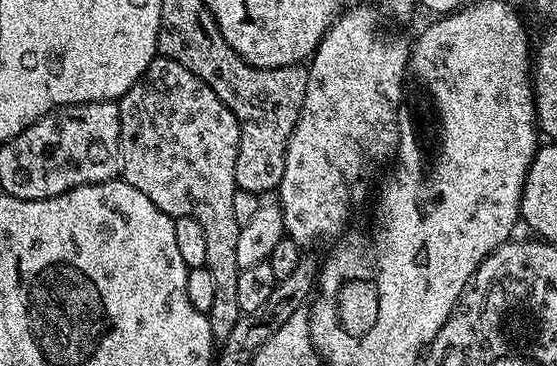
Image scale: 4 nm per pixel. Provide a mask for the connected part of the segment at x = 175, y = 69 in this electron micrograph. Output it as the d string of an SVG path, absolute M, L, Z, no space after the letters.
M156 56L146 71L128 88L123 98L117 99L120 116L120 148L122 149L121 181L132 184L136 192L144 192L160 212L171 218L191 218L204 228L207 241L206 267L212 272L212 280L216 283L216 297L212 300L209 312L210 327L215 343L226 341L228 334L235 328L238 318L243 316L239 302L236 300L236 280L239 268L236 260L236 240L239 239L241 227L236 224L236 216L232 209L232 196L236 189L236 156L240 148L240 124L236 116L184 64L176 64L176 60L168 60Z

